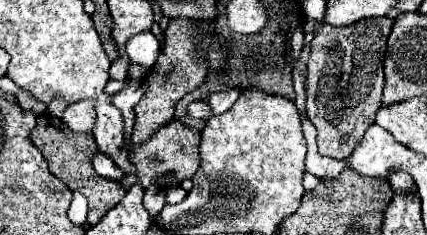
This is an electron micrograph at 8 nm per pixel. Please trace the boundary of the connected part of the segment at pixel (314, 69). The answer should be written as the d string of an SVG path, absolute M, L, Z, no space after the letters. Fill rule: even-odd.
M387 17L361 19L347 27L321 25L311 41L307 61L307 117L317 129L317 145L321 155L333 159L347 159L363 139L363 133L373 125L375 113L381 107L383 93L383 57L387 37L391 33ZM347 137L347 143L343 143Z

